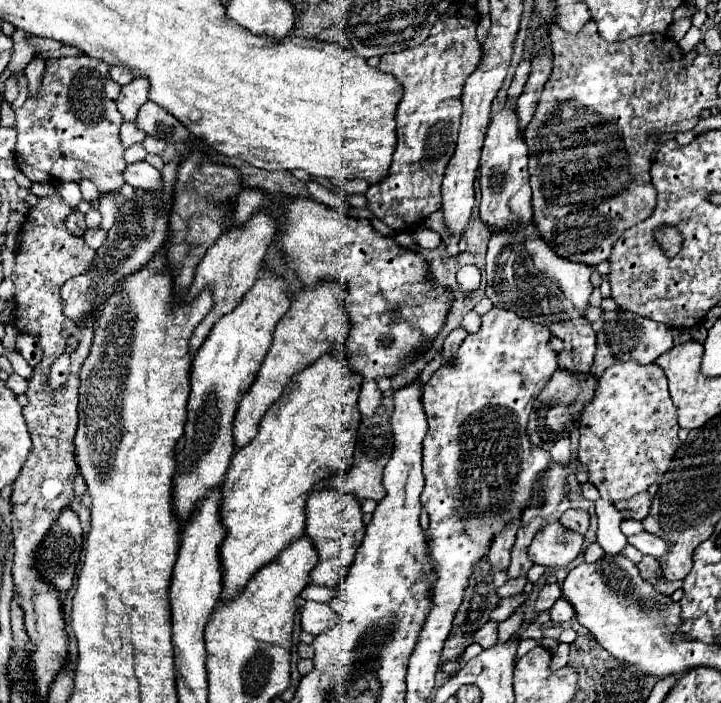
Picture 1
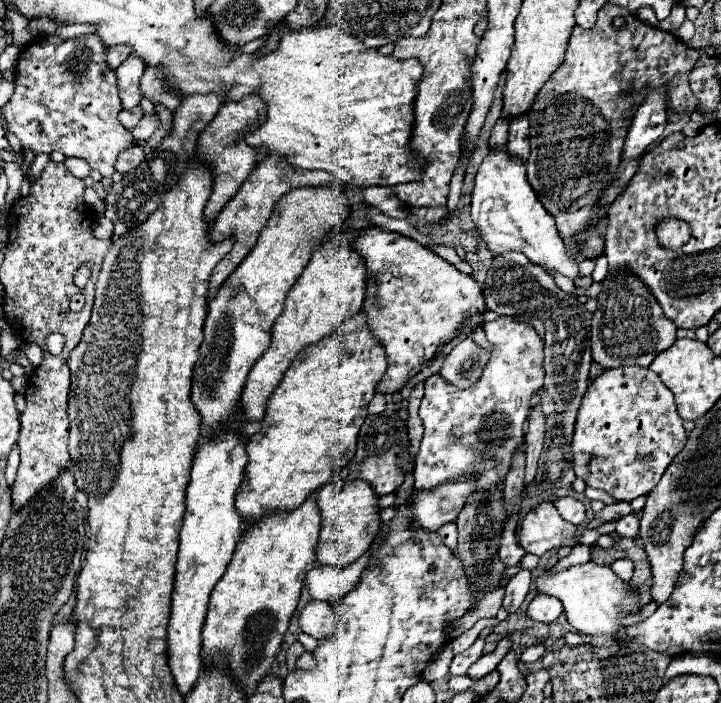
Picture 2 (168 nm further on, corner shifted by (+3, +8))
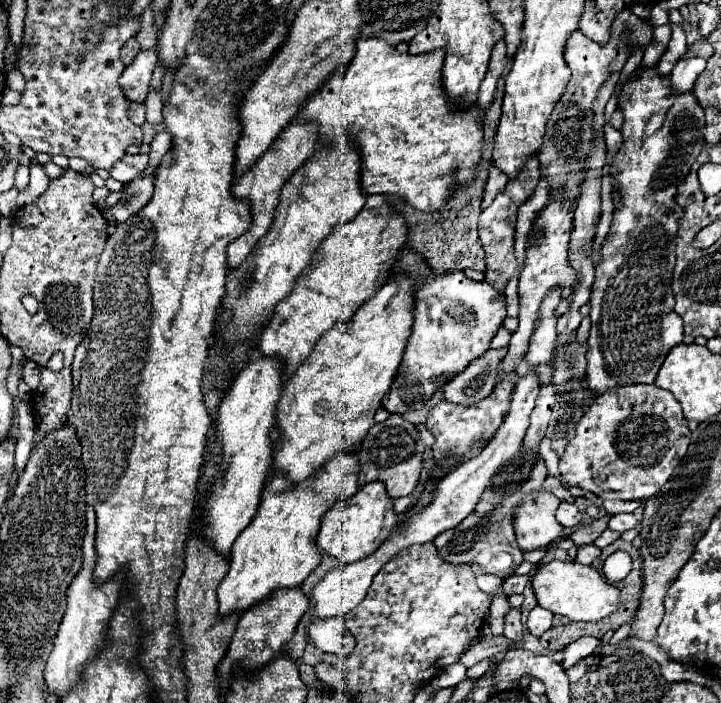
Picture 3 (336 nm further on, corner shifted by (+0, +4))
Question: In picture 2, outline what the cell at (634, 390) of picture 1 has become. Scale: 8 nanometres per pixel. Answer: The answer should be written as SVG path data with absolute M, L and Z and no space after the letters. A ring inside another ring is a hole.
M639 366L611 368L611 370L603 370L603 374L589 384L589 390L583 396L575 422L573 442L571 442L573 468L577 478L581 478L587 486L601 488L607 494L615 496L617 500L631 502L637 496L649 494L657 486L669 462L685 446L685 440L687 440L687 432L683 428L681 416L677 414L673 394L655 376L655 372Z

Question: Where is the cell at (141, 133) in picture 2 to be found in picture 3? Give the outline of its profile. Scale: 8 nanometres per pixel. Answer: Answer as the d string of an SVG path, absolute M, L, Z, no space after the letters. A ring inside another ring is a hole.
M150 90L144 106L146 106L146 122L148 124L160 124L164 120L164 116L162 116L164 104L160 98L160 90Z

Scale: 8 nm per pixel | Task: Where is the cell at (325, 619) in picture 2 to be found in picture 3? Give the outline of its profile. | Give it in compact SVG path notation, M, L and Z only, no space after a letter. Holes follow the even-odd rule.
M314 618L308 624L308 636L322 652L348 656L354 648L354 636L344 626L342 618Z

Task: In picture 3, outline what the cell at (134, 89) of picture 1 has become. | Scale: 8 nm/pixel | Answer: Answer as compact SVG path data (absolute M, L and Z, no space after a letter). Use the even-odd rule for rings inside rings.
M142 50L134 58L134 62L126 66L126 70L120 76L120 86L124 88L124 94L130 102L146 100L154 66L156 66L156 50Z

